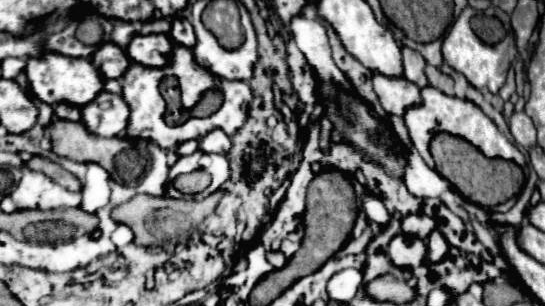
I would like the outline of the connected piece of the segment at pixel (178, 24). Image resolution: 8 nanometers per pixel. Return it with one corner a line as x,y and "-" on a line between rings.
176,17
176,19
174,19
172,29
170,29
170,35
172,35
172,39
174,39
178,45
184,45
184,47
188,47
188,49
192,49
194,43
196,43
194,29
192,29
190,21
184,19
184,17

